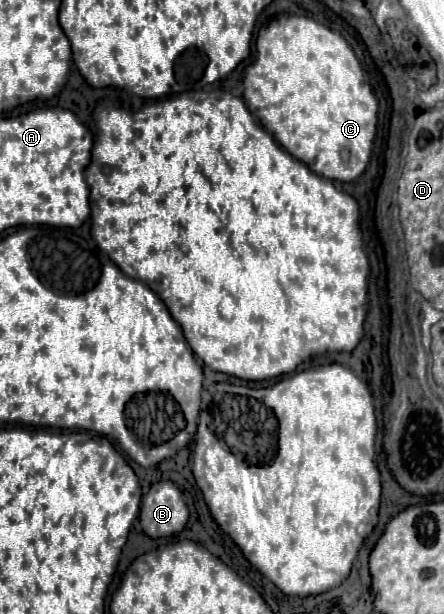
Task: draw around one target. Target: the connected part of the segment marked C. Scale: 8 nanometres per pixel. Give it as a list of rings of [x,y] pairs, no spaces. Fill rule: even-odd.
[[[280,16],[258,32],[256,60],[246,68],[244,102],[260,124],[316,174],[352,182],[364,174],[378,124],[378,100],[348,42],[306,16]],[[324,150],[324,160],[316,160]]]

